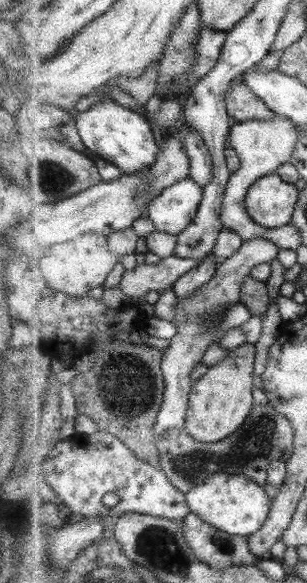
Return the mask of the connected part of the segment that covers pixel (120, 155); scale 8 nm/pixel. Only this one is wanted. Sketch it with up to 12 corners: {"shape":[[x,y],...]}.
{"shape":[[100,101],[74,113],[79,142],[125,173],[157,162],[149,116]]}

